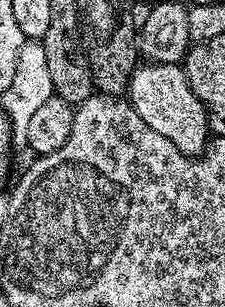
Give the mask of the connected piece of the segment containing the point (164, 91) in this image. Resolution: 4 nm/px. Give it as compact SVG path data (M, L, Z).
M160 62L136 65L131 74L129 101L137 116L141 116L153 132L161 132L165 140L177 144L181 153L192 156L204 153L209 142L209 110L193 92L182 65Z

